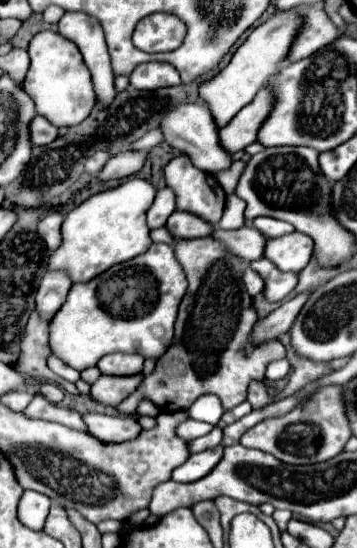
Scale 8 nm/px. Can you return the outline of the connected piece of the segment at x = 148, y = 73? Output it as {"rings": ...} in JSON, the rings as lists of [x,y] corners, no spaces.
{"rings":[[[146,62],[138,64],[130,74],[130,86],[138,90],[156,90],[166,86],[178,86],[180,76],[174,66],[166,62]]]}

